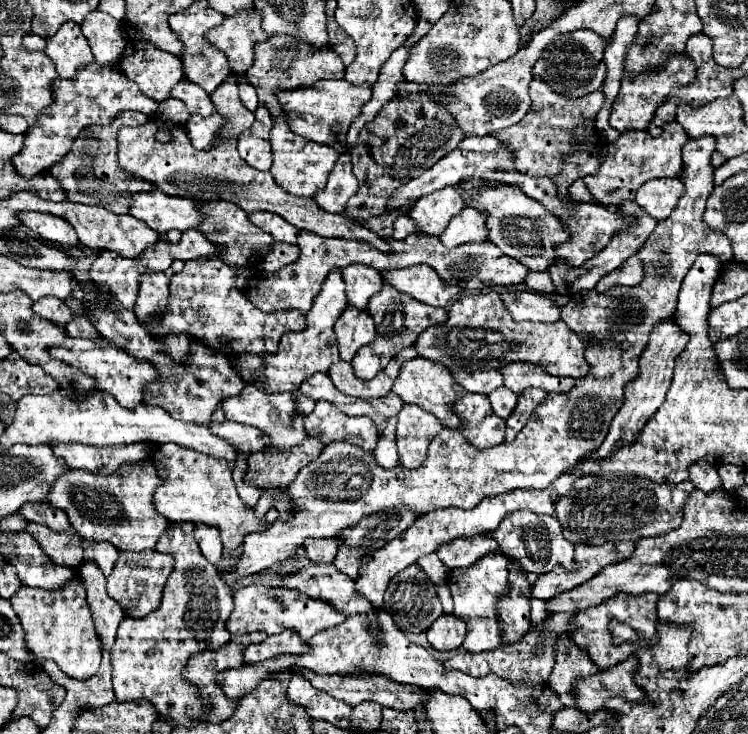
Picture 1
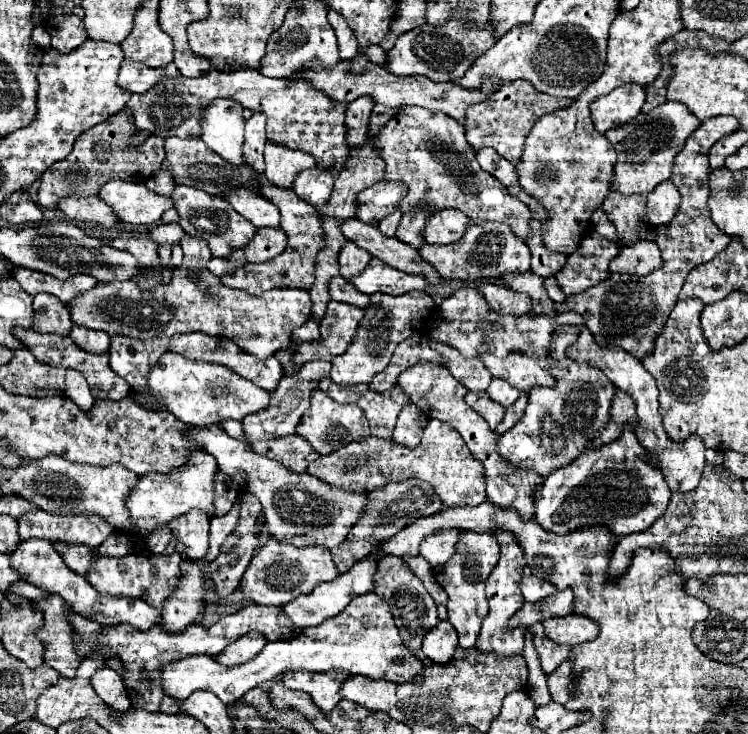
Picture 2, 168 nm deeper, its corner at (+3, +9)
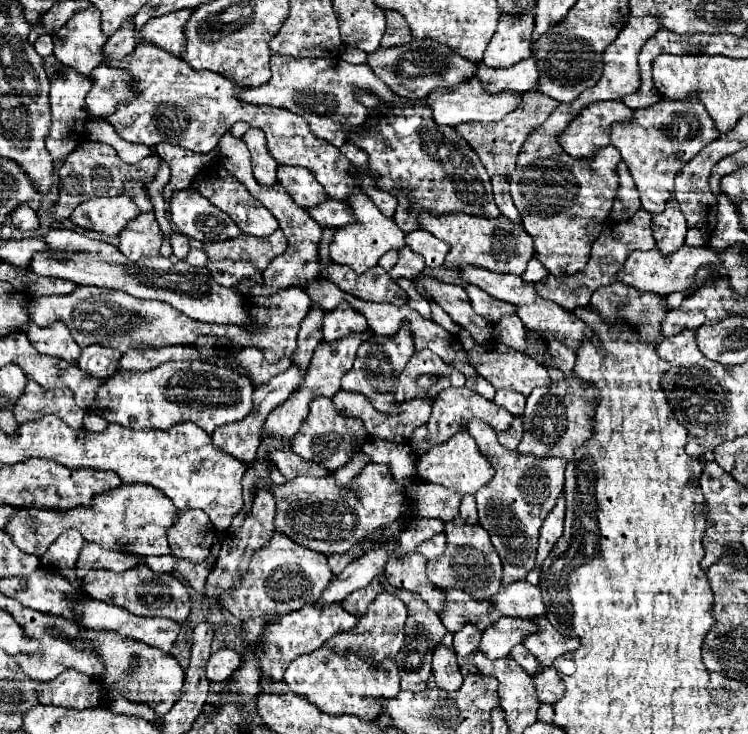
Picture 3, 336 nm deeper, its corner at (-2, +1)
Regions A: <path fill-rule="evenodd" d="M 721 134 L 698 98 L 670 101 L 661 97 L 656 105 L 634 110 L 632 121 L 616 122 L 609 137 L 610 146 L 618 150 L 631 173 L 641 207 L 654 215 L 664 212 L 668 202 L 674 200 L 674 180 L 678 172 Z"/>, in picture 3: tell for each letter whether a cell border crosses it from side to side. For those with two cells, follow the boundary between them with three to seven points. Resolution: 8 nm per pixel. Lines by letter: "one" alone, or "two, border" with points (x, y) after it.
A: one

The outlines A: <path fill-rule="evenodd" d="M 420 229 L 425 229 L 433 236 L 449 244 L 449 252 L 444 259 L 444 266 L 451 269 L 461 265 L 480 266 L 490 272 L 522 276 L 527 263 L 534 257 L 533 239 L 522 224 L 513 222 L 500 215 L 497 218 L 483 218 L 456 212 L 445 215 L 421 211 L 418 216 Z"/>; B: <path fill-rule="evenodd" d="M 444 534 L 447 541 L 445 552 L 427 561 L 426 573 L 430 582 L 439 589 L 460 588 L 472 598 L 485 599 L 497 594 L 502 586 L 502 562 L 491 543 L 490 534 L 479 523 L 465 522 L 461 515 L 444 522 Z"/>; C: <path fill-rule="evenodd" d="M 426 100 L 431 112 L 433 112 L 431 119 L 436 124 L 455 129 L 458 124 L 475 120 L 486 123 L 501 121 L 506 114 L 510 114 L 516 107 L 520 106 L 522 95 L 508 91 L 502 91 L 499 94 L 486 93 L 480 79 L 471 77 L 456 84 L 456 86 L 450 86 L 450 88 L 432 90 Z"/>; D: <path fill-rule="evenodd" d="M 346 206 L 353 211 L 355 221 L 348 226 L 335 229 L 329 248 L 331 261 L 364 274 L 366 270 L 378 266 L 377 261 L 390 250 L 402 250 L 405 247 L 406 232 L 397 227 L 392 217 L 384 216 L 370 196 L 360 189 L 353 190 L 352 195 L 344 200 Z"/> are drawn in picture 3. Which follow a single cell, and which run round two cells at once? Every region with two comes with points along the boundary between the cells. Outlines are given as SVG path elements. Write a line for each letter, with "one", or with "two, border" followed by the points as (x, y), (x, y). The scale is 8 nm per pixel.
A: one
B: one
C: one
D: one

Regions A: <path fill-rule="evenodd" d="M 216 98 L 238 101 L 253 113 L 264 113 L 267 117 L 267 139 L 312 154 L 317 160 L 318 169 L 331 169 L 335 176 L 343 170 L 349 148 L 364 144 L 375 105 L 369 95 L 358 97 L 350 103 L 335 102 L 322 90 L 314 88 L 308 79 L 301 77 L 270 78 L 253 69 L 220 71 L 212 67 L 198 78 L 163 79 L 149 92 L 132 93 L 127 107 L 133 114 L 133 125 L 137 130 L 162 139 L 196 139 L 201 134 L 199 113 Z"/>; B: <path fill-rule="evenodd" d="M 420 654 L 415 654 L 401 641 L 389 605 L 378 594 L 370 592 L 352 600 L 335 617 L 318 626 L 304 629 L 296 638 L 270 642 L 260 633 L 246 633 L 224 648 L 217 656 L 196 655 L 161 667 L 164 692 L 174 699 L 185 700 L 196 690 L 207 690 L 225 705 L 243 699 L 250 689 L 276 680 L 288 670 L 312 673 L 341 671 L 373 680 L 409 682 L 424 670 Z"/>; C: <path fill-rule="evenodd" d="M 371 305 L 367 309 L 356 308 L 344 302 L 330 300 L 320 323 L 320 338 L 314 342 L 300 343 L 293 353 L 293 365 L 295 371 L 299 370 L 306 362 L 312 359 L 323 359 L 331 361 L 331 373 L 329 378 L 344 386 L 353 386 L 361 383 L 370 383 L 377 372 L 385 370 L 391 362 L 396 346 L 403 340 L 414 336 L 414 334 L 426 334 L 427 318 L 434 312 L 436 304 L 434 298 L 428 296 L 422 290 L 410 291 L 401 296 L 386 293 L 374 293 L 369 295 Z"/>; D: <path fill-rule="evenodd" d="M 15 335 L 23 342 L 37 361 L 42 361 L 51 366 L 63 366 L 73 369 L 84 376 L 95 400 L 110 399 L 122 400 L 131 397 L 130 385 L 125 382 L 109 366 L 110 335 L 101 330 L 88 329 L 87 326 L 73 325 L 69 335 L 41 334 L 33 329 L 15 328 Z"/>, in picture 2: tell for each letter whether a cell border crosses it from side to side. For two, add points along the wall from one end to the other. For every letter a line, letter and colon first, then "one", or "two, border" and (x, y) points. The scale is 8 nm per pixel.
A: two, border (347, 103), (344, 123), (346, 128), (345, 142), (349, 147)
B: two, border (268, 640), (261, 650), (242, 663), (224, 665), (212, 659)
C: two, border (365, 309), (356, 327), (354, 336), (347, 344), (347, 347), (331, 361)
D: two, border (69, 335), (77, 345), (89, 352), (107, 352)

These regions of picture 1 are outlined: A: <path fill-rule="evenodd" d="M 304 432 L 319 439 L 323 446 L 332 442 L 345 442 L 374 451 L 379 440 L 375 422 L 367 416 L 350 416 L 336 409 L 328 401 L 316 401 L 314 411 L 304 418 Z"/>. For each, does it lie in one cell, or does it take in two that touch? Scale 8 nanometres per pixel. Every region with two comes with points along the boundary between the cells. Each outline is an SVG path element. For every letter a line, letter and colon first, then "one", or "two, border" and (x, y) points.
A: one

